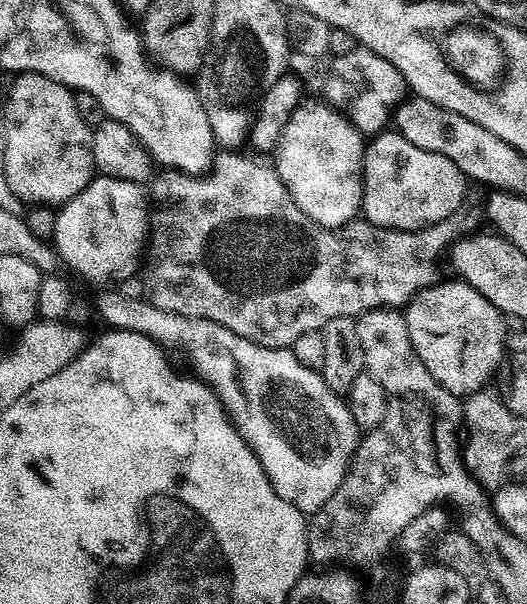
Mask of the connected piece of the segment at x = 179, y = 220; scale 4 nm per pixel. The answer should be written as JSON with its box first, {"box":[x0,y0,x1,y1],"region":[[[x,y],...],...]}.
{"box":[145,151,480,349],"region":[[[237,151],[216,152],[214,162],[206,175],[192,175],[177,169],[164,168],[160,172],[163,174],[159,178],[156,176],[150,182],[152,185],[151,187],[149,185],[149,197],[153,202],[153,212],[149,220],[151,262],[147,265],[147,273],[145,272],[145,297],[154,309],[186,317],[209,319],[245,339],[256,341],[258,345],[285,349],[297,339],[301,339],[305,331],[322,330],[323,325],[334,317],[355,319],[360,313],[368,313],[370,309],[394,309],[406,306],[421,290],[440,280],[441,274],[435,266],[435,260],[442,253],[444,256],[456,241],[474,234],[480,228],[478,211],[464,207],[425,229],[386,229],[366,219],[353,220],[348,225],[340,225],[338,229],[327,229],[324,225],[318,225],[309,215],[305,215],[305,211],[301,211],[301,207],[295,202],[293,195],[270,164],[262,165],[259,161],[250,161],[249,158],[241,157],[235,152]]]}

